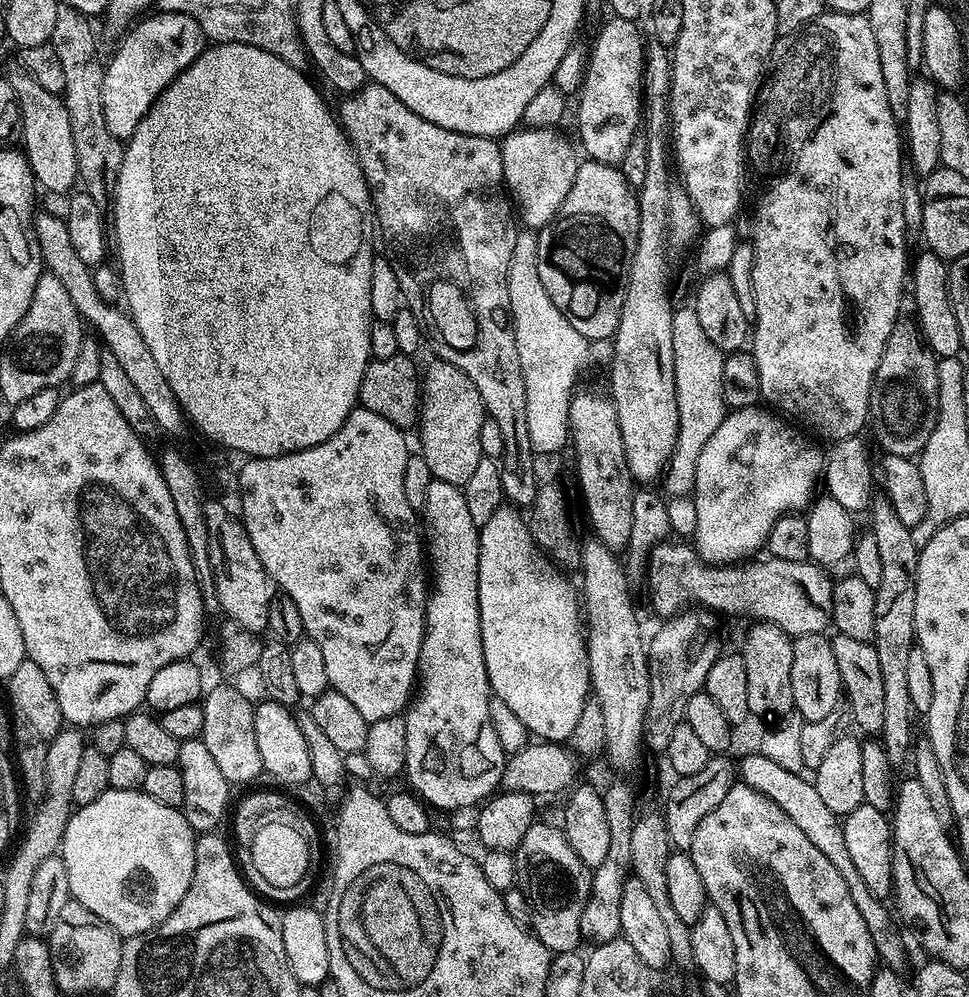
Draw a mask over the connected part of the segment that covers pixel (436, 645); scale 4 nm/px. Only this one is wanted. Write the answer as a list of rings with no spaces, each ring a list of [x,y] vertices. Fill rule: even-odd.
[[[433,479],[430,490],[426,490],[422,520],[426,525],[430,591],[428,605],[424,607],[424,637],[420,647],[418,687],[410,707],[402,716],[406,728],[406,777],[412,783],[409,784],[411,791],[433,809],[472,808],[487,801],[500,788],[506,759],[498,742],[498,734],[494,734],[494,726],[490,722],[490,702],[494,697],[486,674],[478,602],[480,530],[470,518],[463,491],[457,485],[441,480]]]

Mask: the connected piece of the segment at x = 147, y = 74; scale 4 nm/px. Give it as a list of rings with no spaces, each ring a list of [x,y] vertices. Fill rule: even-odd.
[[[157,11],[155,13],[156,16],[152,16],[153,14],[148,14],[143,17],[139,22],[132,25],[131,28],[128,29],[127,32],[123,33],[120,45],[116,48],[116,53],[112,56],[112,61],[107,61],[105,70],[104,70],[104,81],[102,82],[102,114],[104,116],[132,116],[132,124],[139,124],[142,122],[142,118],[147,114],[150,110],[150,106],[155,100],[157,100],[162,94],[162,90],[166,90],[166,86],[170,86],[172,82],[191,63],[194,62],[199,55],[202,55],[204,50],[206,49],[206,41],[204,35],[202,34],[202,30],[198,26],[198,22],[194,22],[194,18],[186,18],[186,14],[170,14],[169,12],[161,12]]]

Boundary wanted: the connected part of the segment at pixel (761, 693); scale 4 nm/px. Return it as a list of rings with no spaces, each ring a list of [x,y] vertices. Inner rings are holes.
[[[756,622],[744,636],[742,655],[746,662],[746,698],[748,710],[760,720],[776,722],[780,717],[793,711],[790,690],[790,669],[794,663],[793,637],[778,626]]]

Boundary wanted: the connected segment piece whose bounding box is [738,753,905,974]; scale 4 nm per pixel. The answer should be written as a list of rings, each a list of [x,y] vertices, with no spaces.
[[[760,753],[741,759],[738,764],[738,774],[744,784],[774,801],[779,809],[790,818],[794,826],[829,859],[834,870],[837,870],[846,884],[846,890],[850,890],[850,898],[854,898],[854,906],[858,906],[858,914],[862,914],[862,922],[866,922],[866,930],[870,930],[870,938],[874,938],[874,950],[879,963],[885,969],[892,969],[899,974],[903,973],[905,933],[902,931],[893,909],[885,901],[870,894],[866,882],[862,882],[862,874],[855,869],[851,855],[847,851],[843,823],[832,810],[827,809],[827,805],[823,804],[823,799],[819,797],[815,783],[809,779],[807,781],[803,775],[788,772]]]

